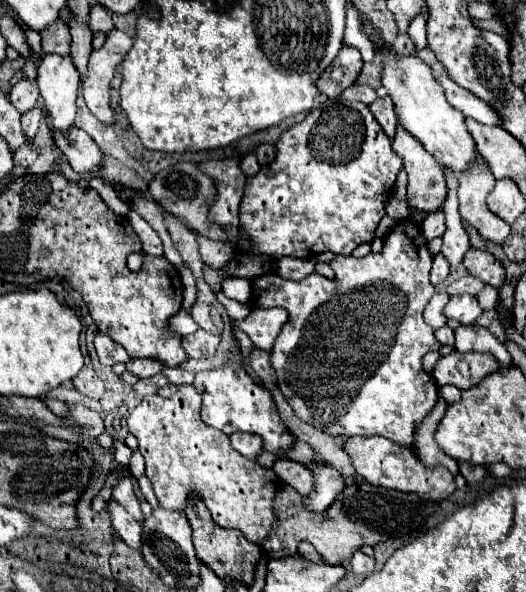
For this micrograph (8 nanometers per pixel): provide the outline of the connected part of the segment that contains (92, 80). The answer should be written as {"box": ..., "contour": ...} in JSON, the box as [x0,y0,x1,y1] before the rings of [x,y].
{"box":[83,30,133,126],"contour":[[[111,30],[107,34],[107,42],[103,48],[93,50],[87,66],[87,78],[83,82],[83,96],[89,106],[89,110],[95,114],[95,118],[101,124],[113,126],[113,110],[109,106],[109,88],[111,78],[117,68],[117,64],[123,60],[123,52],[119,50],[131,50],[133,40],[119,30]]]}

